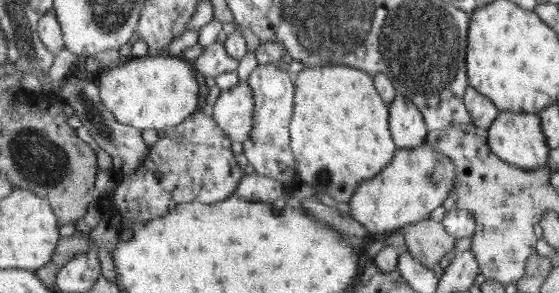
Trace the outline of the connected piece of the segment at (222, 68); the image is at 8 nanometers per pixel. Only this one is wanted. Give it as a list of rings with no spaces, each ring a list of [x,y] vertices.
[[[219,39],[207,45],[203,54],[193,63],[203,77],[216,77],[239,68],[239,60],[227,52],[227,46]]]

